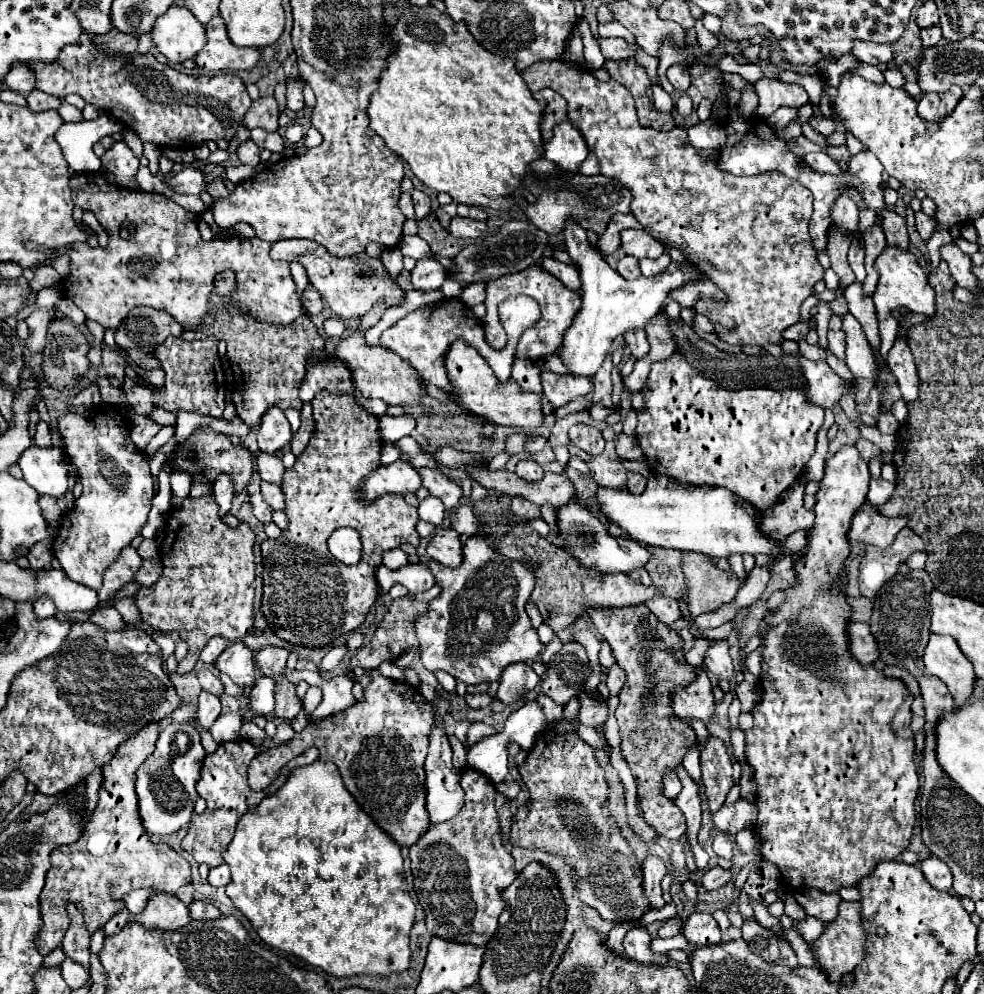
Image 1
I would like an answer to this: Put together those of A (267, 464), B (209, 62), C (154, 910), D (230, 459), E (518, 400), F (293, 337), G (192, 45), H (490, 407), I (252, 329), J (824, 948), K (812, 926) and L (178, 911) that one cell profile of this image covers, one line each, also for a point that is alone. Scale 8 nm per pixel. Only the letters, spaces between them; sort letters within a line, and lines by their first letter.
A
B
C L
D
E H
F I
G
J
K

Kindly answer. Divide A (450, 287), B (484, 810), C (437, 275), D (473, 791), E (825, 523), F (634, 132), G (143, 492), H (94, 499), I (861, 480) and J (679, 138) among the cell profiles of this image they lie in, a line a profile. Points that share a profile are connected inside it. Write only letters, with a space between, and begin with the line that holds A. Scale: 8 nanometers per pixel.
A
B D
C
E I
F J
G H

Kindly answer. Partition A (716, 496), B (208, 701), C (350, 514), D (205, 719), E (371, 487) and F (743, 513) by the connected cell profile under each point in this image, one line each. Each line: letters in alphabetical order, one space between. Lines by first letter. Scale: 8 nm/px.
A F
B D
C
E

